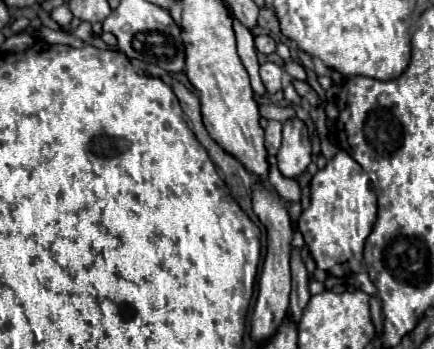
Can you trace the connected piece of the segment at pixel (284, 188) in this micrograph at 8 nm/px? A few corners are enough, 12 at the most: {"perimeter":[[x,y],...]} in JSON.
{"perimeter":[[274,156],[268,182],[286,202],[300,200],[298,182],[280,174]]}

